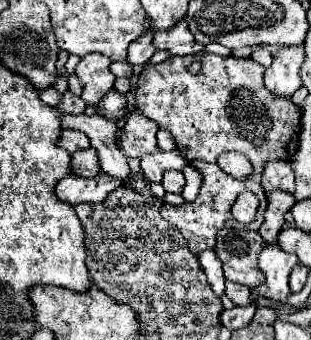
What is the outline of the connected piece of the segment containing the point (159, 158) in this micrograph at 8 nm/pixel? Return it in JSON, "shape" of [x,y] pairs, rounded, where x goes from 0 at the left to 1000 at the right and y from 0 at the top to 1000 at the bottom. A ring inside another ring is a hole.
{"shape":[[[514,444],[514,450],[489,450],[489,456],[463,456],[450,485],[457,485],[463,521],[482,538],[521,538],[521,509],[527,503],[540,503],[540,497],[585,503],[605,479],[572,444],[547,444],[547,450]]]}

